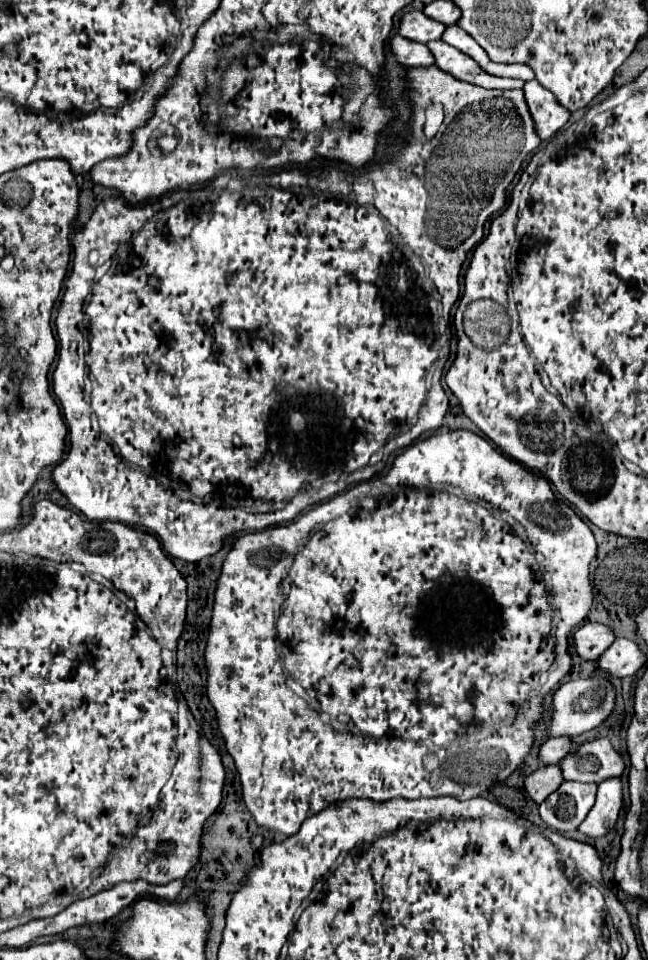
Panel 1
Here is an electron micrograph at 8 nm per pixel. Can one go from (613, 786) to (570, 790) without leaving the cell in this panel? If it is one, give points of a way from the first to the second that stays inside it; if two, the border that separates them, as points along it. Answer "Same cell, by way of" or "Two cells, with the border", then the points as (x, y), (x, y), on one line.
Two cells, with the border (577, 830), (577, 827), (585, 820), (589, 811), (591, 811), (591, 807), (595, 804), (598, 784)

